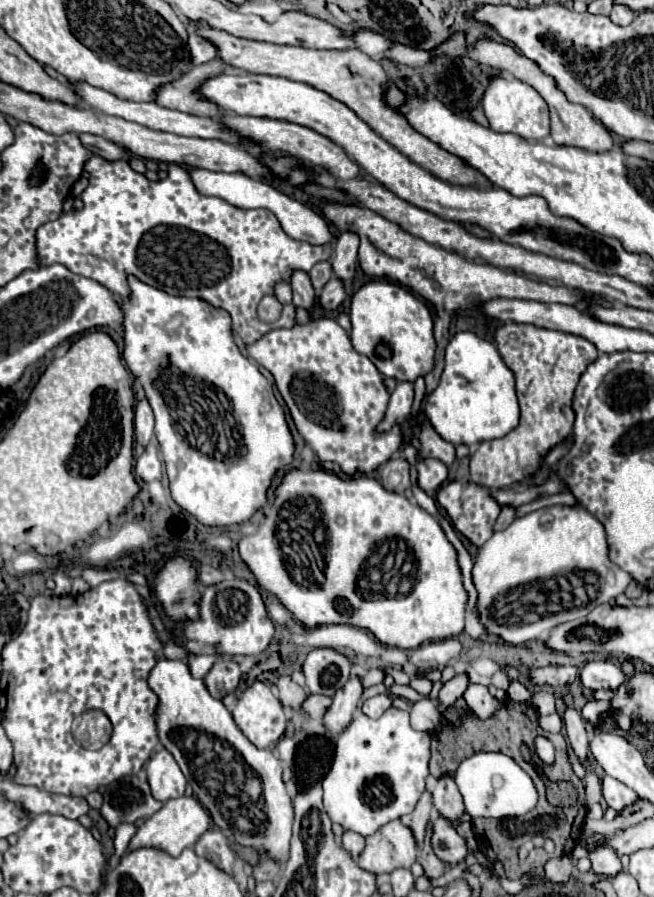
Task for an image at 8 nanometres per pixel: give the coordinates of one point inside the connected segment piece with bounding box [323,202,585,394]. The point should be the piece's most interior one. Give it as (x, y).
(387, 251)

